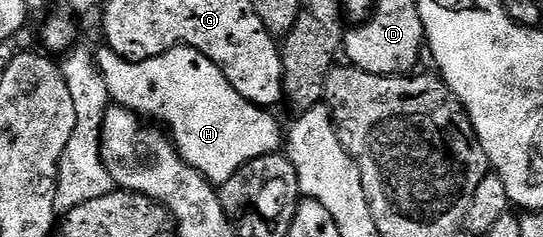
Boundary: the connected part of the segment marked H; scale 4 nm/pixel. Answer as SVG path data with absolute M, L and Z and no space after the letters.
M180 44L147 61L126 61L109 47L102 47L97 50L96 56L111 98L143 119L155 117L156 120L163 121L158 123L168 130L180 156L193 169L205 175L207 182L215 187L221 187L228 179L232 179L232 175L236 175L236 171L240 171L244 163L260 159L269 153L278 153L283 148L284 129L278 126L277 119L270 114L273 112L244 99L240 91L236 91L236 87L228 83L221 67L199 49Z

